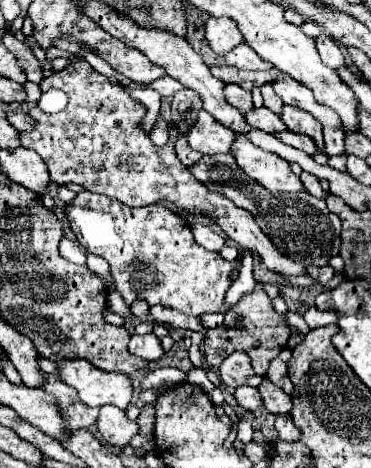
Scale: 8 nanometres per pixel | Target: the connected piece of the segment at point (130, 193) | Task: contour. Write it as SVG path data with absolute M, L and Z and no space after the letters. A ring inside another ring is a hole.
M74 61L62 71L44 77L40 87L42 91L62 89L68 95L68 107L56 115L48 115L40 107L32 107L28 113L38 125L32 133L22 133L20 143L26 149L34 149L44 159L54 183L64 185L72 181L88 191L110 195L130 207L144 207L168 199L188 213L210 217L210 221L218 223L220 229L242 249L258 251L262 263L270 271L278 271L282 275L306 275L306 267L298 261L286 259L286 255L282 255L260 231L248 211L234 207L230 199L208 191L204 183L190 175L188 167L180 163L174 151L174 143L180 137L176 127L172 127L170 141L164 147L156 147L150 141L140 127L146 107L132 99L122 85L110 83L108 77L94 71L90 63Z

